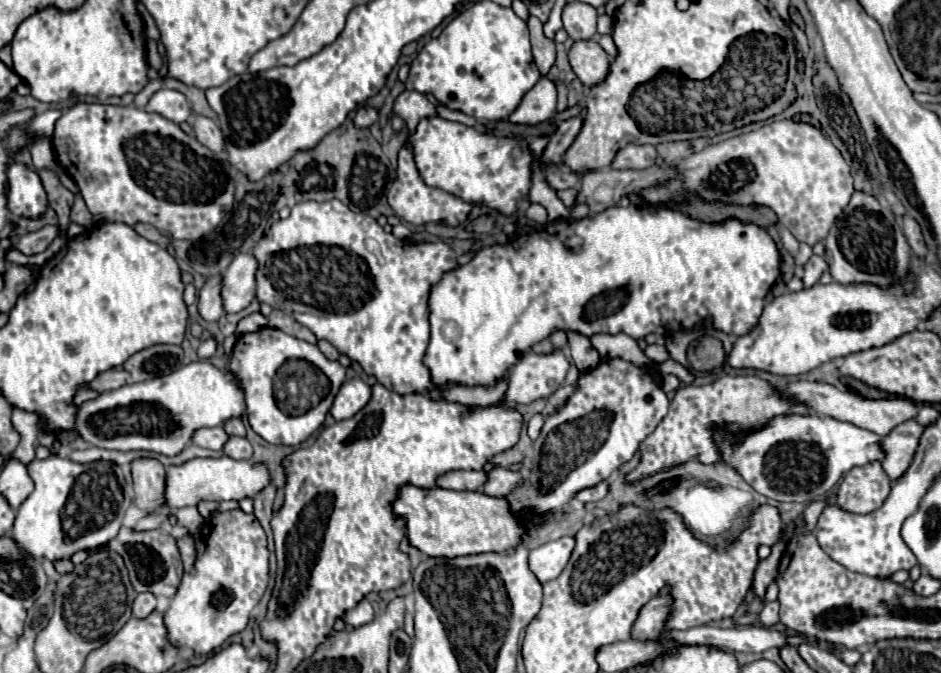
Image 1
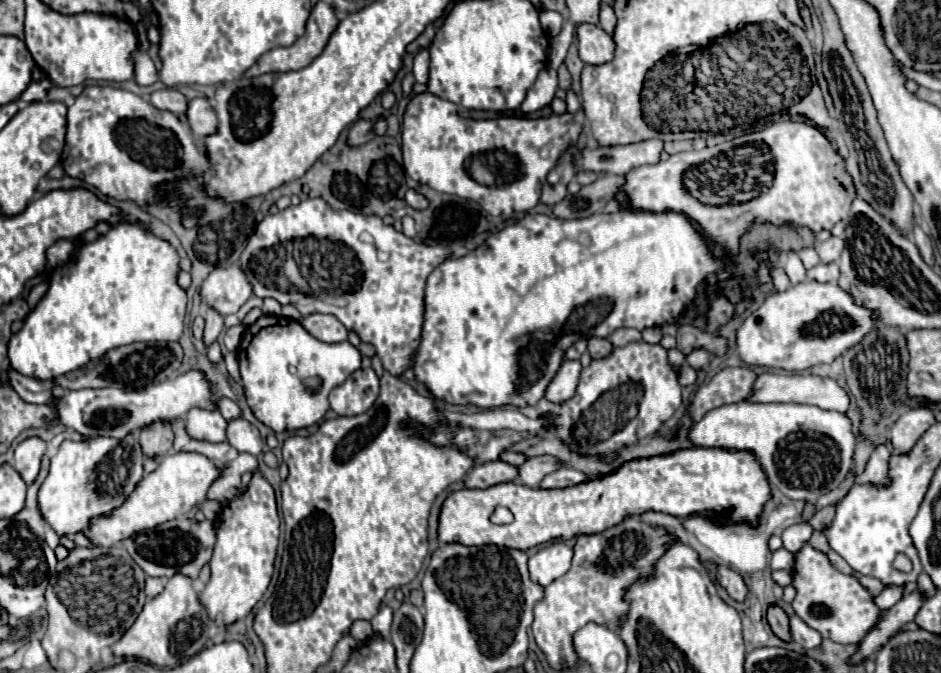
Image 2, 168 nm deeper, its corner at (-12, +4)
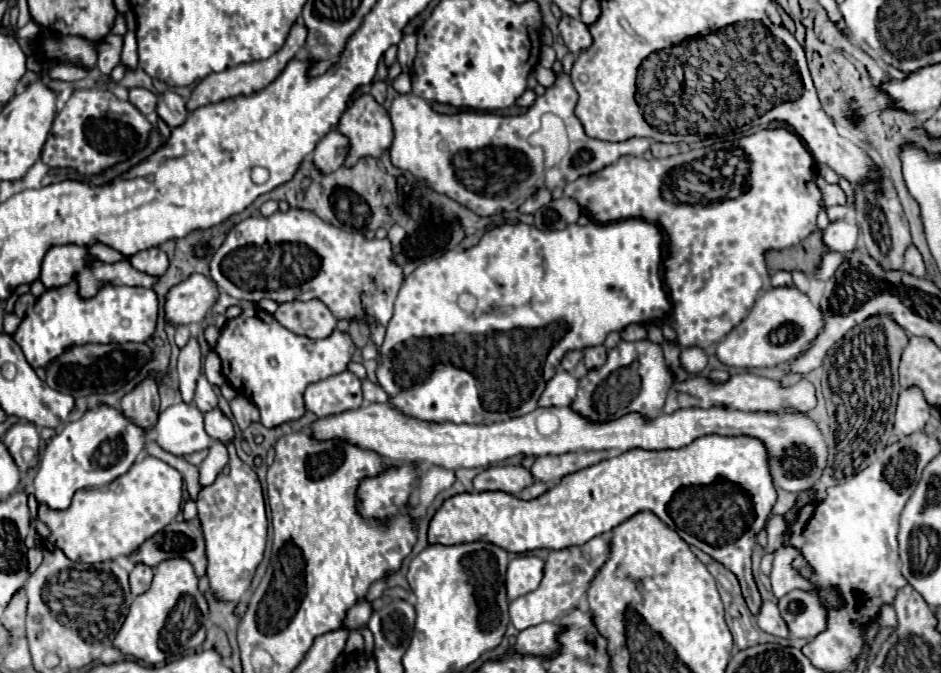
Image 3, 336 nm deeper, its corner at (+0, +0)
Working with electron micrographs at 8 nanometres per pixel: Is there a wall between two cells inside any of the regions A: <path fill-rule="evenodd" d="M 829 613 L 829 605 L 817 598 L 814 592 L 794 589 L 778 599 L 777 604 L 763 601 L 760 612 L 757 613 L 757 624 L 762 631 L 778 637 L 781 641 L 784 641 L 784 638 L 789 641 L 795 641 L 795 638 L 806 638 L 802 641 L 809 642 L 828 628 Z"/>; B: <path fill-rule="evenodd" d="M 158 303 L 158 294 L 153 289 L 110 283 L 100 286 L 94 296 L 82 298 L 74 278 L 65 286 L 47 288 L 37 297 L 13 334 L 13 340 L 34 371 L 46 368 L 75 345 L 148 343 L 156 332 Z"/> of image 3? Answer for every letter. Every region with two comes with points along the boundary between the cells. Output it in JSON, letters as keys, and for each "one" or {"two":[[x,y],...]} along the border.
{"A":{"two":[[777,604],[779,614],[787,626],[792,639]]},"B":"one"}

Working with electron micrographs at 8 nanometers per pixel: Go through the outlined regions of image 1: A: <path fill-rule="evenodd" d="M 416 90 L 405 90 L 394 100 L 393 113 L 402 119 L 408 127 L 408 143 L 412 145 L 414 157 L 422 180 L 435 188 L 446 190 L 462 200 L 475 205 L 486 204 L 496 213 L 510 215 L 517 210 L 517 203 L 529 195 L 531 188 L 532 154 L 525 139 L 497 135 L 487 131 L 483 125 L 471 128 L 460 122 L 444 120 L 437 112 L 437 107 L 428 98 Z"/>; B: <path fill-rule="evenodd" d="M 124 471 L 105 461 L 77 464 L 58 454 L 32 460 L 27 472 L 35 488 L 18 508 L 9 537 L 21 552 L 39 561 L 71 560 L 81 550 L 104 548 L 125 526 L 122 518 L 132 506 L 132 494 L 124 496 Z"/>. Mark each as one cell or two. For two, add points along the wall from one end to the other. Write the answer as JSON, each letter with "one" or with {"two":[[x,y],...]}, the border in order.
{"A":{"two":[[439,115],[424,118],[410,135]]},"B":"one"}

